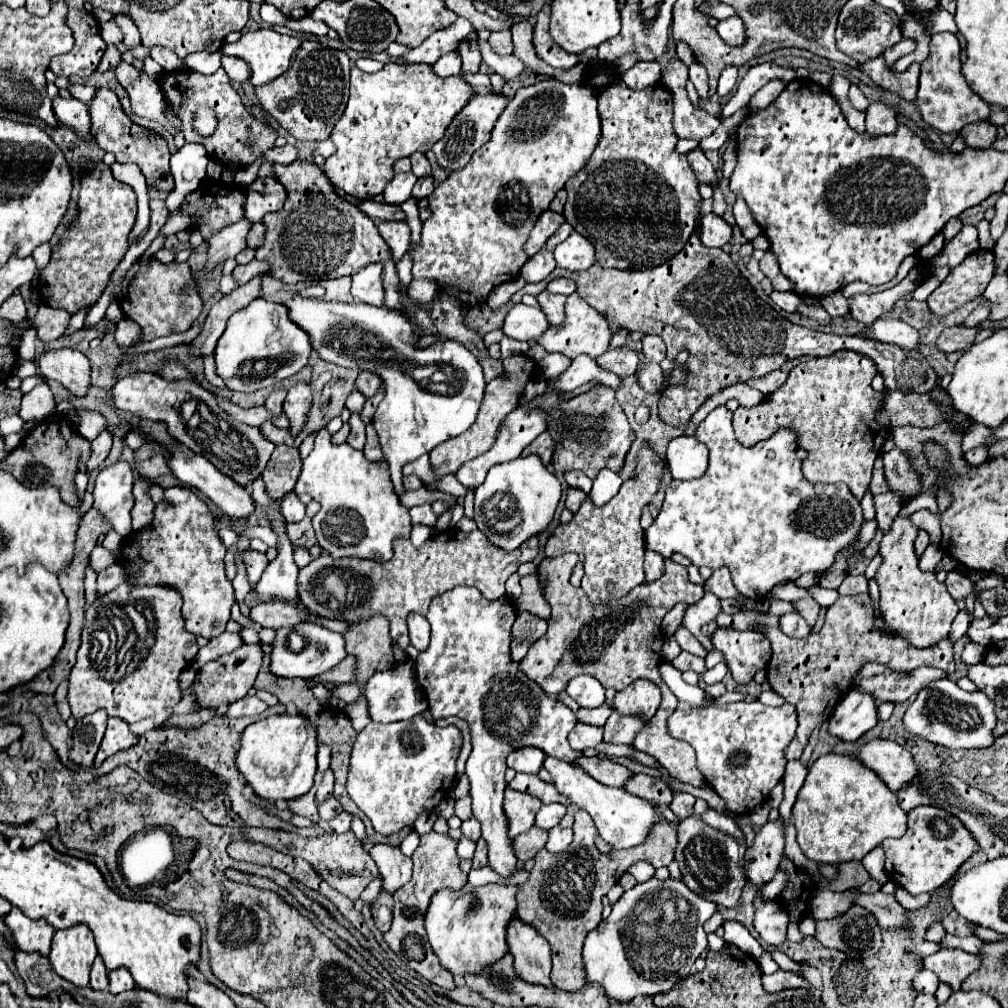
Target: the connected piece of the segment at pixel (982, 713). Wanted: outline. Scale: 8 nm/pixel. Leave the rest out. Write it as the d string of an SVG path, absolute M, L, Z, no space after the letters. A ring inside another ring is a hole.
M937 679L937 681L931 681L927 687L923 687L917 699L911 703L911 707L905 713L907 731L911 731L917 737L923 737L925 741L943 745L947 749L991 747L995 743L995 737L993 737L995 723L997 723L995 703L983 691L967 693L949 679Z

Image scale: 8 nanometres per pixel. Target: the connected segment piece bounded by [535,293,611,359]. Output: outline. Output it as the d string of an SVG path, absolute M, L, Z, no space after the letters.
M577 293L567 297L565 303L565 319L557 329L547 329L545 335L539 335L535 339L547 353L561 353L569 359L575 359L577 355L589 355L591 359L603 355L609 349L611 341L611 331L607 327L607 321L603 319L601 313L597 313L593 307L589 307Z

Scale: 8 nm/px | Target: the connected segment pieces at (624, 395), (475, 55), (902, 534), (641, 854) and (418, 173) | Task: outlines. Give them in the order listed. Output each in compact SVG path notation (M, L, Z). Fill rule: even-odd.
M635 374L629 376L629 379L623 379L621 389L616 391L616 399L621 403L623 411L627 413L630 424L633 424L635 423L635 409L643 405L647 393L637 385Z
M469 33L465 41L461 41L459 45L459 55L463 59L463 67L461 67L461 75L463 73L477 73L479 71L479 63L481 63L481 55L477 49L477 33Z
M897 515L891 529L883 535L879 545L881 565L875 573L875 581L881 591L881 615L883 621L897 629L901 637L909 639L915 647L931 647L949 637L951 623L957 615L957 603L949 595L947 587L935 579L935 573L923 573L917 567L917 555L913 549L917 527L909 517Z
M579 809L575 813L573 841L567 847L567 851L537 853L535 867L529 873L529 879L517 889L517 915L523 923L535 927L549 941L551 959L553 959L551 979L555 987L559 987L561 991L577 991L585 985L585 973L581 971L581 949L587 933L601 923L601 911L603 911L601 899L607 895L607 891L613 885L619 883L621 875L629 869L629 865L637 861L647 861L655 869L667 867L673 861L677 847L677 825L661 819L657 827L653 827L653 835L649 835L649 839L641 847L611 851L607 855L601 855L595 849L593 843L595 837L597 829L593 827L593 821L589 819L587 811ZM551 889L567 889L567 891L563 897ZM561 899L575 899L575 909L571 909L567 901Z
M421 153L411 155L411 163L413 163L415 177L429 177L431 175L431 165L429 165L429 161L427 161L425 155L421 155Z

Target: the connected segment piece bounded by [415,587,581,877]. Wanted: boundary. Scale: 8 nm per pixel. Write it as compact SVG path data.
M453 587L451 591L445 591L443 595L437 595L431 601L427 621L431 623L431 645L427 651L419 653L415 661L417 681L423 687L429 709L433 719L439 717L461 717L469 723L471 737L473 737L473 751L467 759L467 777L471 779L471 799L473 799L473 815L481 823L483 839L489 847L489 867L495 869L503 877L511 877L517 869L517 859L513 855L513 849L509 847L511 839L507 835L507 819L503 811L503 789L505 783L505 759L511 751L517 747L537 747L545 751L545 755L551 755L561 761L573 761L581 753L573 751L567 743L569 731L575 727L575 715L569 707L559 703L557 699L551 699L537 687L531 679L525 679L521 675L521 669L517 663L509 657L509 643L511 643L511 625L517 617L517 609L513 603L509 603L505 597L497 601L487 601L475 587Z

